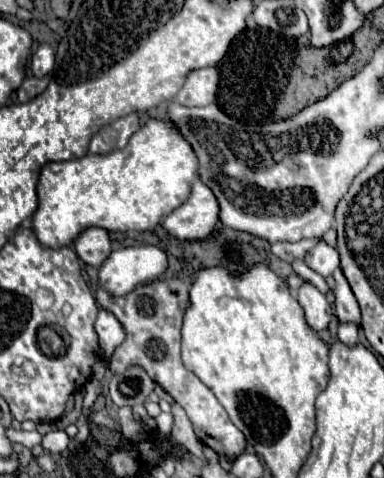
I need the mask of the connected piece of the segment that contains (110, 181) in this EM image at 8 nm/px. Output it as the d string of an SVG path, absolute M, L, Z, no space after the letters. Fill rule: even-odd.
M149 119L137 133L131 135L129 143L123 149L111 151L107 155L83 155L81 159L71 159L71 161L59 161L59 163L47 163L41 169L41 177L39 177L39 187L37 187L37 195L39 195L39 209L33 215L33 229L37 239L41 241L43 247L51 247L51 249L59 249L63 245L69 245L85 227L103 227L107 231L149 231L153 229L161 219L165 219L171 211L175 211L179 205L183 205L183 201L187 201L187 197L191 195L191 181L199 179L199 161L195 161L195 151L191 149L191 145L187 145L187 141L183 141L183 137L179 137L179 129L175 129L175 125L167 125L167 121L163 119Z

